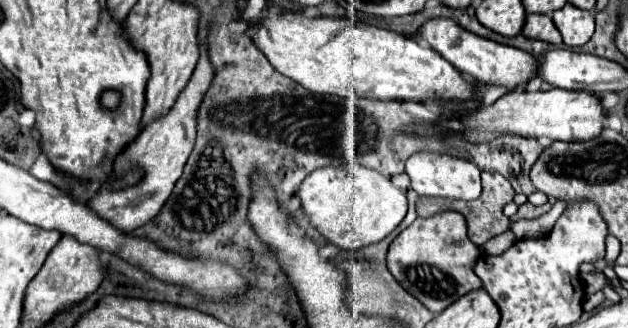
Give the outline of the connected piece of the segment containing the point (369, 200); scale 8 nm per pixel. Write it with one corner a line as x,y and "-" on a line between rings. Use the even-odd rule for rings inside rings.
363,165
321,167
305,177
297,197
311,227
315,227
331,245
345,251
359,251
385,239
407,213
407,197
387,175

